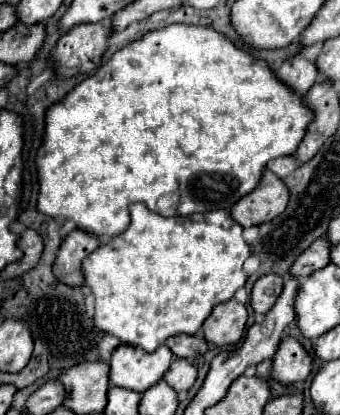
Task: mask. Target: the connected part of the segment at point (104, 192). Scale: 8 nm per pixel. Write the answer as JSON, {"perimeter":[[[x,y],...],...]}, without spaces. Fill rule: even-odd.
{"perimeter":[[[171,24],[167,28],[143,34],[143,38],[117,50],[111,56],[111,60],[103,64],[93,76],[85,78],[65,98],[61,98],[59,102],[47,108],[45,134],[35,156],[37,178],[39,178],[37,212],[55,220],[73,220],[79,230],[85,230],[99,238],[113,238],[127,228],[127,216],[129,216],[127,206],[131,202],[143,202],[151,212],[157,212],[161,216],[191,216],[209,210],[229,210],[239,198],[243,198],[257,186],[261,172],[269,160],[279,156],[289,156],[297,150],[299,142],[305,136],[305,128],[311,122],[311,112],[309,108],[303,106],[301,96],[291,92],[283,82],[279,82],[273,76],[275,74],[265,64],[265,60],[253,58],[249,52],[237,48],[233,42],[229,42],[211,28]],[[159,198],[177,198],[177,200],[169,210],[159,210]]]}

